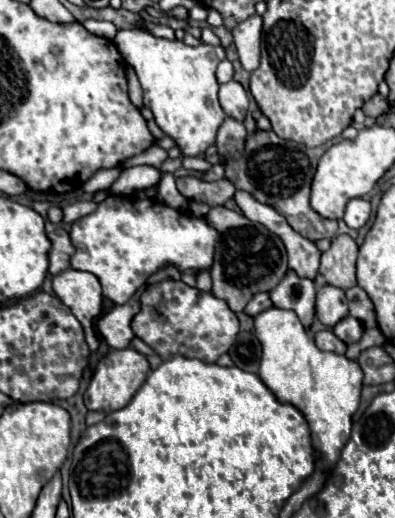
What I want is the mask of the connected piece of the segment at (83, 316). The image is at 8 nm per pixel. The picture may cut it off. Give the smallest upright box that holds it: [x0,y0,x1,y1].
[52,270,102,350]

